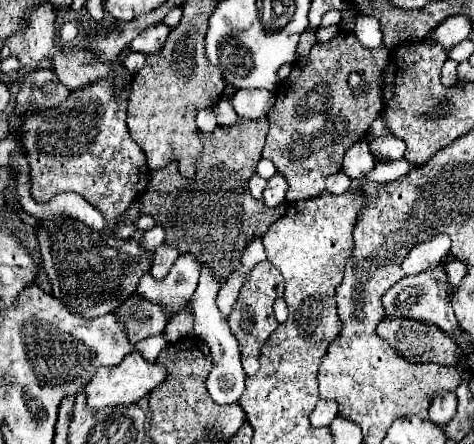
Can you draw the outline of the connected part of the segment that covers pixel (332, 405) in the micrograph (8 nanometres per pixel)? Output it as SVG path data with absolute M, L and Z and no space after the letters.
M318 400L310 420L314 426L330 426L332 420L338 416L338 404L334 400Z

